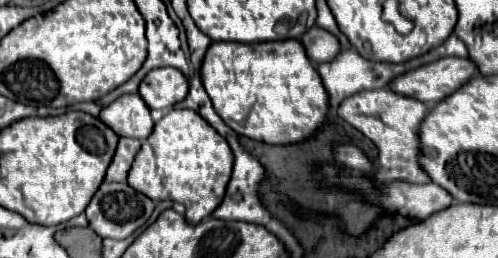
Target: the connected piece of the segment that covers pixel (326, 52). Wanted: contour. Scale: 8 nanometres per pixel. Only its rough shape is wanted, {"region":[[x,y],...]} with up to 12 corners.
{"region":[[314,26],[302,44],[314,64],[332,62],[340,42],[328,30]]}

